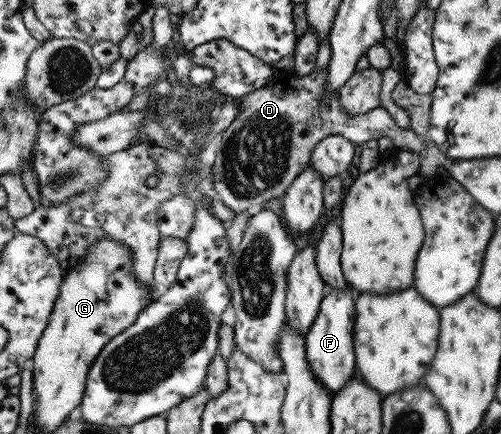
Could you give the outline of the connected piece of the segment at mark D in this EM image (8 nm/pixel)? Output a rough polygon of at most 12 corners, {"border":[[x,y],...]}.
{"border":[[329,71],[274,74],[234,98],[212,180],[233,210],[281,199],[326,137],[422,139],[381,106],[358,116]]}

